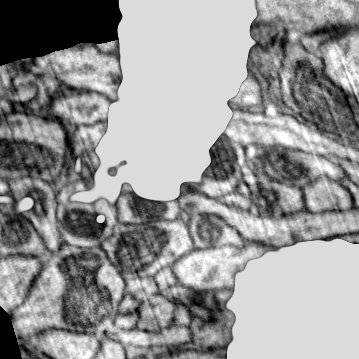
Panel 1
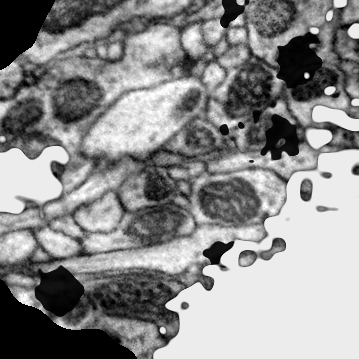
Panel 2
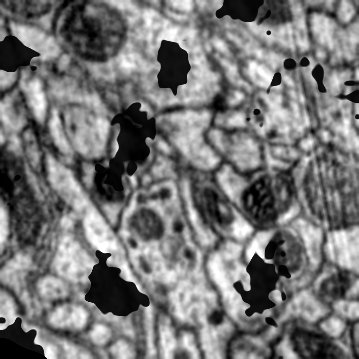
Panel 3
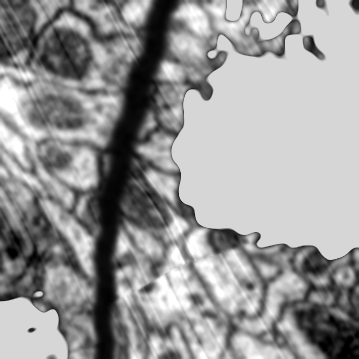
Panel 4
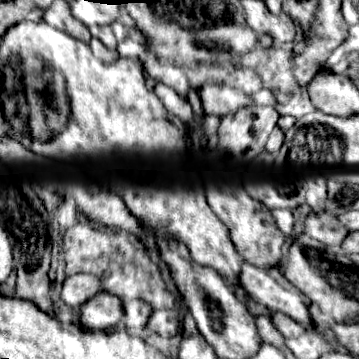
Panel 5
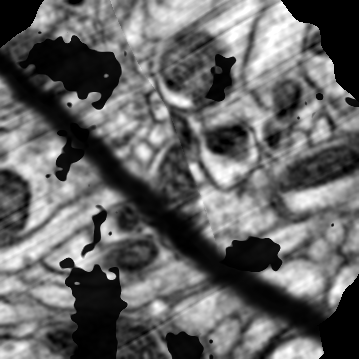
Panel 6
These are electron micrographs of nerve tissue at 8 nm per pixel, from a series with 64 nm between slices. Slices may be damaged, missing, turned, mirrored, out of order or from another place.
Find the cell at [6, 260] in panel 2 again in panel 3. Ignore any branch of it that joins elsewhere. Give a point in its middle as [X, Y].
[32, 87]

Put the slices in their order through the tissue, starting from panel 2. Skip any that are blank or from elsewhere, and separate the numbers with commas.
2, 1, 6, 5, 3, 4

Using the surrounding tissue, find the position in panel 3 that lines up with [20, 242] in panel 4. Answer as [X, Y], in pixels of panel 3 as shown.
[29, 211]

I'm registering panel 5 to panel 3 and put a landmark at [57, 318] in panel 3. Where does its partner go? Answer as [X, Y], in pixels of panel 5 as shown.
[85, 317]

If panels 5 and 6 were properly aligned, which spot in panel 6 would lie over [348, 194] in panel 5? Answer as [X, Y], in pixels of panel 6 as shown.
[286, 98]

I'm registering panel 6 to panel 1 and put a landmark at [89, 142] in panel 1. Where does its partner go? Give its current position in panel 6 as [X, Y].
[256, 214]

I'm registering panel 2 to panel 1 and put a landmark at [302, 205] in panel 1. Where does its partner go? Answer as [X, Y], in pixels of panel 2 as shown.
[123, 197]

